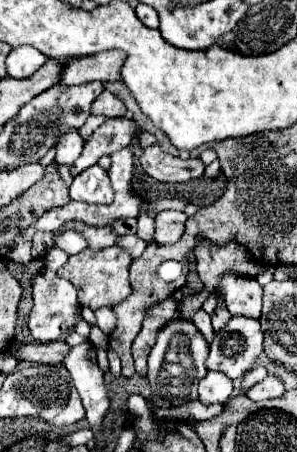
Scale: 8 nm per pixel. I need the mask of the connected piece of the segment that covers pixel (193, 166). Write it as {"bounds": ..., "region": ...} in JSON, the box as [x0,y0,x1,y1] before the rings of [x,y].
{"bounds":[140,144,204,182],"region":[[[158,144],[144,148],[140,156],[140,166],[158,182],[188,182],[204,174],[204,164],[200,158],[174,158],[166,154]]]}

